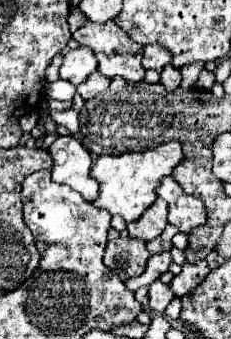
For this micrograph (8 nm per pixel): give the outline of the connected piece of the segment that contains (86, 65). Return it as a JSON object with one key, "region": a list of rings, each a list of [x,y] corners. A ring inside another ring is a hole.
{"region":[[[80,46],[76,50],[70,50],[64,56],[62,66],[60,66],[60,78],[78,86],[94,70],[96,70],[96,56],[92,54],[92,50],[88,50],[88,46]]]}

